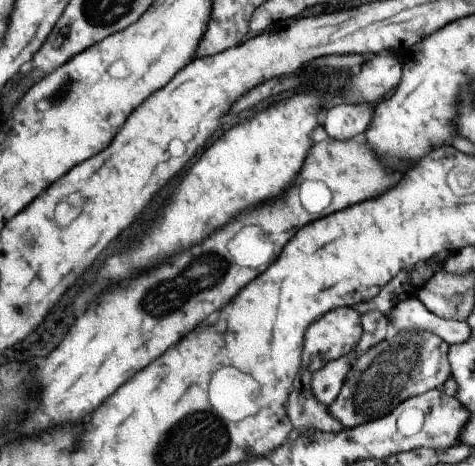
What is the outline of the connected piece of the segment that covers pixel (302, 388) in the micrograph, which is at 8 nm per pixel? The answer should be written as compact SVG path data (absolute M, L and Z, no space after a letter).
M300 366L294 382L287 390L288 400L284 404L284 412L291 420L292 429L313 428L322 432L336 432L341 426L330 416L328 408L314 398L310 390L310 377L310 372Z

